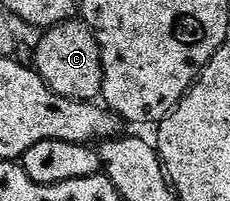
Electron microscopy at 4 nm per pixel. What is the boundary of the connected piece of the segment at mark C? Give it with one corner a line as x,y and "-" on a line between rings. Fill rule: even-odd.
74,19
44,30
40,34
41,42
37,45
37,54
32,64
51,91
76,101
96,102
101,97
103,87
103,63
101,62
101,44
89,26
80,19

